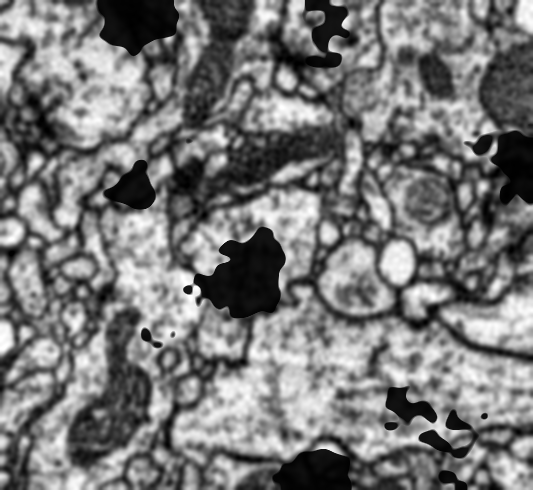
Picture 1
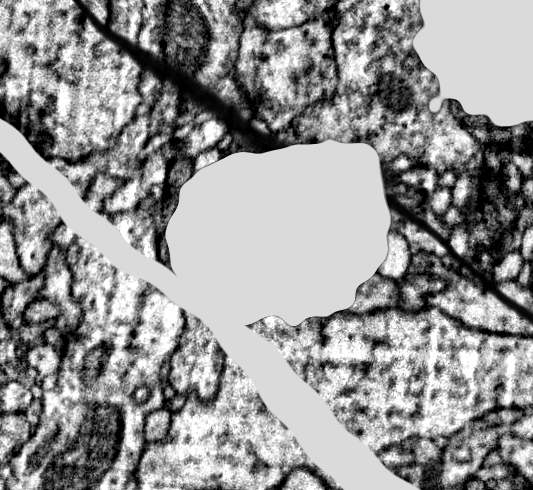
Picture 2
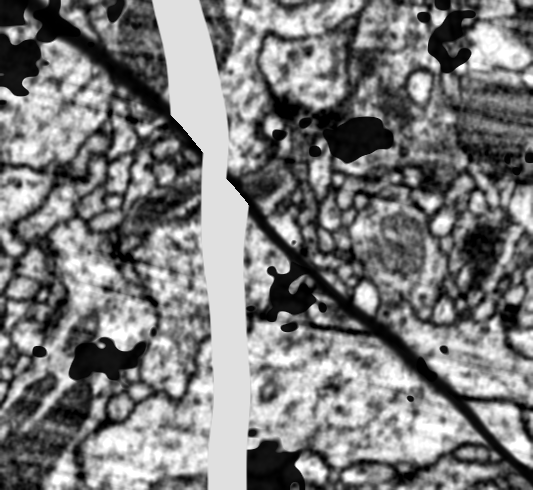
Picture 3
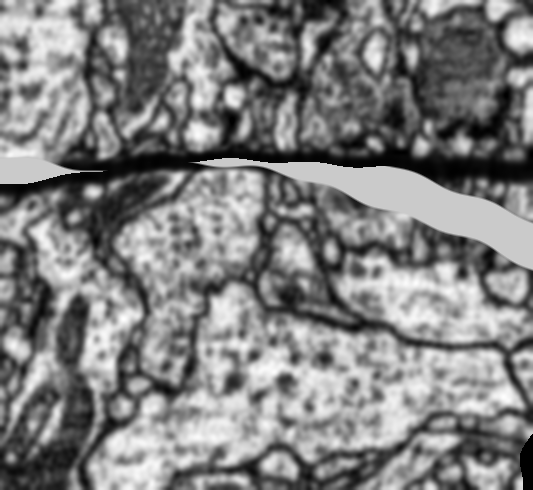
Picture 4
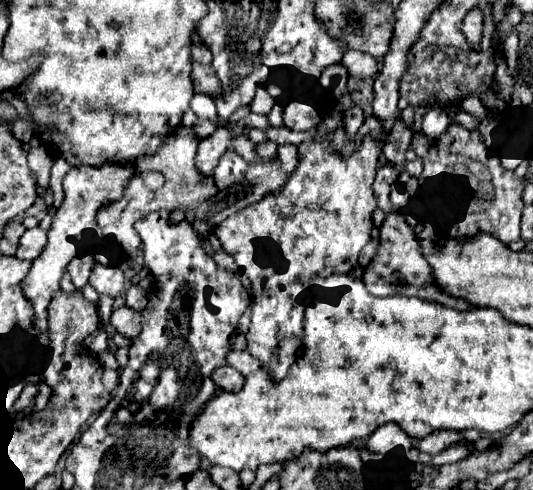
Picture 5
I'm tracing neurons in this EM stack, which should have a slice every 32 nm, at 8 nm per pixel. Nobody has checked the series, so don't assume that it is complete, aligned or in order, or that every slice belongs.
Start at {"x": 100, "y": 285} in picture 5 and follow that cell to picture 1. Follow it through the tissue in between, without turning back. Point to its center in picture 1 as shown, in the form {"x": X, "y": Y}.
{"x": 81, "y": 268}

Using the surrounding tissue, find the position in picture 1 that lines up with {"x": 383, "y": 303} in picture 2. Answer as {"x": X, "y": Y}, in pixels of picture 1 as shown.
{"x": 386, "y": 311}

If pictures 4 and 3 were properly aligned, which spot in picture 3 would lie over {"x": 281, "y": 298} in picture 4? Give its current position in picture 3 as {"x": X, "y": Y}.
{"x": 333, "y": 315}

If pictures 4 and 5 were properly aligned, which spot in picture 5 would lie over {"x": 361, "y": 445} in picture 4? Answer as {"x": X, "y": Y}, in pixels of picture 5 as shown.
{"x": 469, "y": 422}

